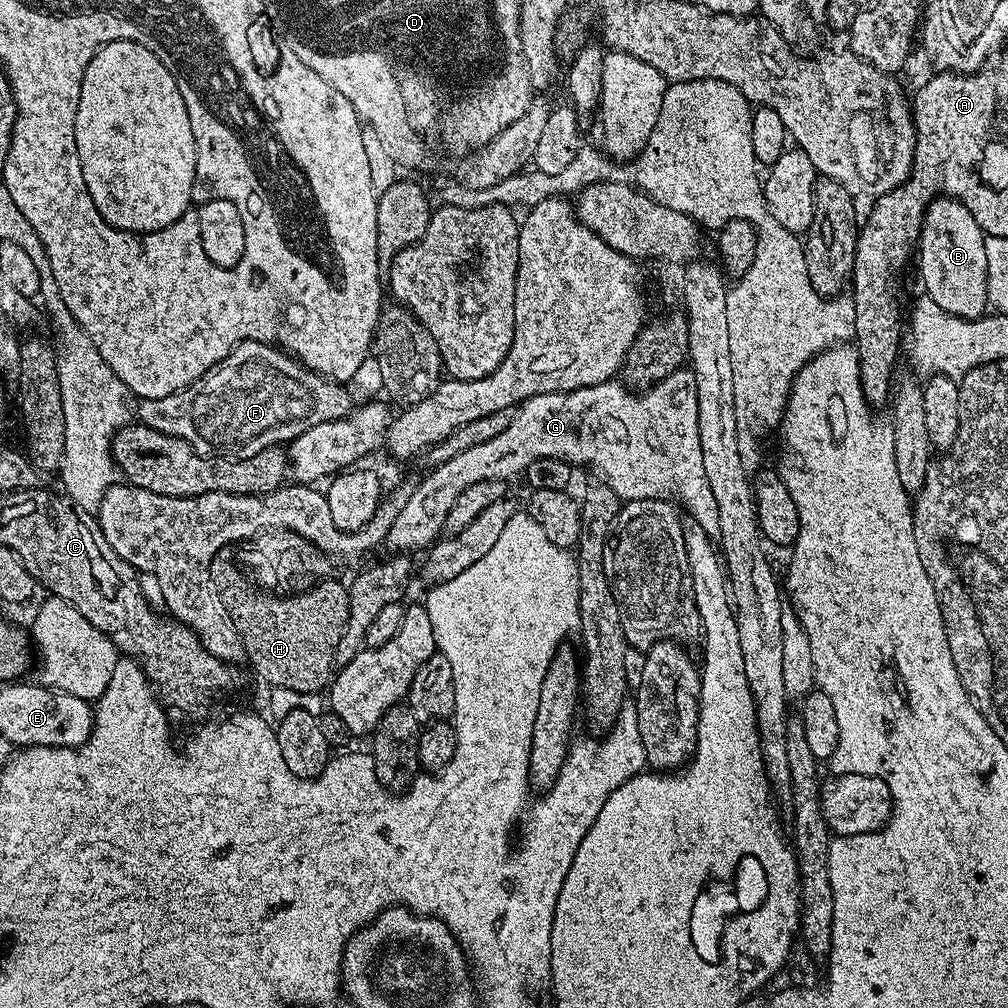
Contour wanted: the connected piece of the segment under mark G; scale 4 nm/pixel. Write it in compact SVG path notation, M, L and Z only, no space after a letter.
M683 366L641 392L613 378L604 384L569 392L547 392L525 400L511 413L502 434L497 434L478 446L462 450L449 461L435 465L431 469L432 473L416 484L414 494L410 494L410 502L406 502L402 510L398 510L398 518L394 518L394 526L390 526L386 541L386 548L389 548L387 551L392 554L412 554L415 548L424 550L437 543L438 537L444 532L450 506L454 506L458 494L462 494L466 486L487 480L511 481L511 476L519 477L530 466L530 462L538 462L538 458L588 460L590 470L606 486L610 486L610 490L614 490L621 501L671 498L682 506L684 503L688 510L687 515L696 520L702 530L706 530L711 540L716 542L720 539L718 502L714 502L714 493L710 491L710 481L706 478L702 463L702 438L698 438L698 390L691 367Z

